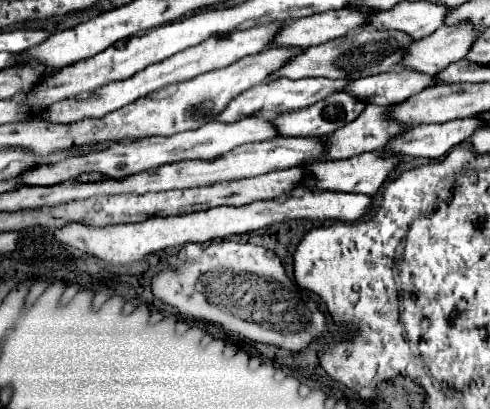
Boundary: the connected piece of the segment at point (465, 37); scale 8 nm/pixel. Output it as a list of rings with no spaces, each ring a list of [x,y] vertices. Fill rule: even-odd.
[[[438,27],[432,35],[412,41],[400,65],[424,75],[436,75],[442,67],[464,59],[470,43],[474,43],[472,27]]]

